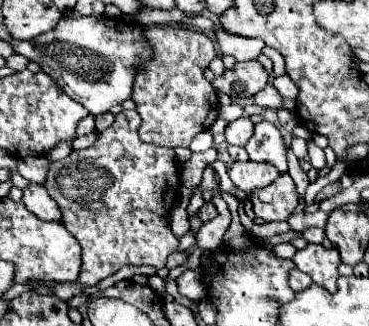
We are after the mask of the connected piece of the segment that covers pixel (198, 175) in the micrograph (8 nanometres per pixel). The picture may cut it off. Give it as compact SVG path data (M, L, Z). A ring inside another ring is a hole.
M208 149L204 153L194 153L188 161L185 162L181 171L182 185L187 188L196 187L200 184L203 177L203 171L216 161L216 149Z

